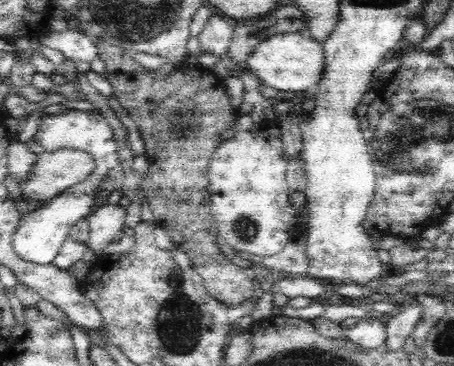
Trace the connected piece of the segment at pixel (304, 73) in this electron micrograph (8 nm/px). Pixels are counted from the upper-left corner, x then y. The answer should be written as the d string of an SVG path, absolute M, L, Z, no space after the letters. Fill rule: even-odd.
M286 32L270 36L262 44L258 44L254 55L248 60L247 66L254 71L266 86L288 92L315 90L326 68L323 43L301 33Z

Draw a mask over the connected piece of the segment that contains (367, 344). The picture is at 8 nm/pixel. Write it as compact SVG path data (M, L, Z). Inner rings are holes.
M375 314L362 318L355 327L344 330L350 341L364 348L380 349L387 339L386 317Z

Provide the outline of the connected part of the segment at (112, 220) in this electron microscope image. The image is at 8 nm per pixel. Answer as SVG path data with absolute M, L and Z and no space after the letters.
M106 202L87 219L90 223L90 237L87 248L96 250L99 254L105 246L125 229L127 207L120 203Z

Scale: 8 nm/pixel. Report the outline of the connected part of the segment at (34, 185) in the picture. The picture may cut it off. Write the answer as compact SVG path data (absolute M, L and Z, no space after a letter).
M64 147L55 151L46 151L38 156L38 162L32 170L32 176L28 178L26 184L22 184L22 195L24 202L31 200L49 201L52 198L62 194L64 190L68 190L70 186L78 184L82 180L86 180L92 172L96 170L96 159L94 155L90 155L88 151L82 149L74 149Z

